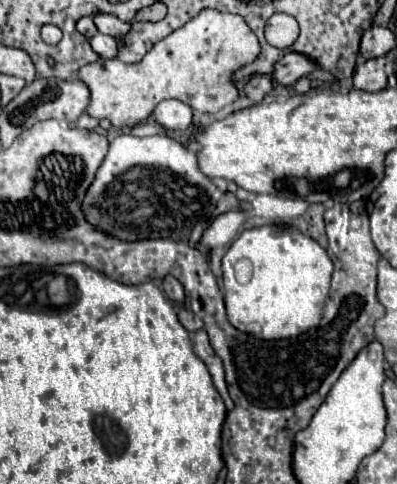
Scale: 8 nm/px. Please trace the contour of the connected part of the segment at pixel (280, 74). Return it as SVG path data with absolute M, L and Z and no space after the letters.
M290 51L290 53L286 53L286 55L276 63L274 81L280 83L280 85L290 87L290 85L294 85L300 77L304 77L306 73L312 73L314 69L316 69L316 63L314 63L308 55Z

